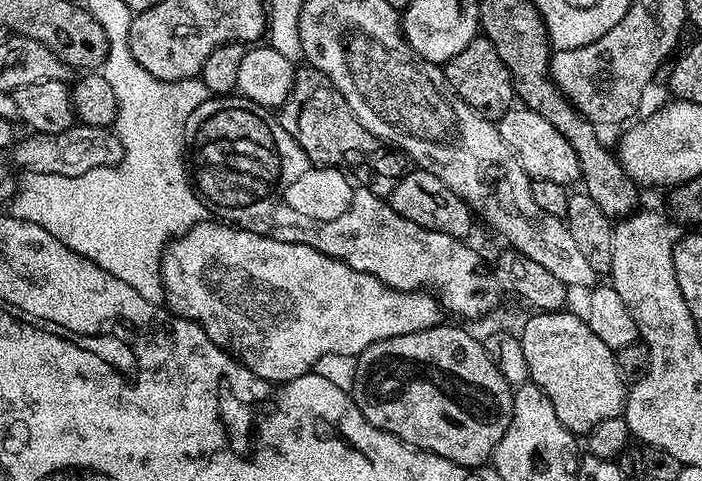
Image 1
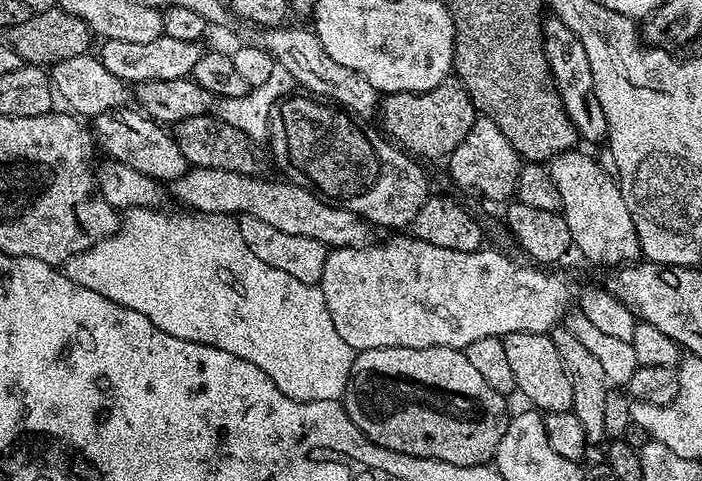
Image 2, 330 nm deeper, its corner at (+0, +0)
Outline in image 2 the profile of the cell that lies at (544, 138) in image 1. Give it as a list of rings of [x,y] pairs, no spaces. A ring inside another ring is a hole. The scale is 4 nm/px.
[[[477,115],[474,126],[470,126],[470,134],[466,134],[466,138],[462,138],[462,142],[458,142],[458,146],[446,158],[449,178],[458,187],[477,192],[488,200],[507,201],[515,193],[521,163],[514,146],[506,142],[506,134],[502,134],[502,130],[498,130],[490,118],[481,115]]]

